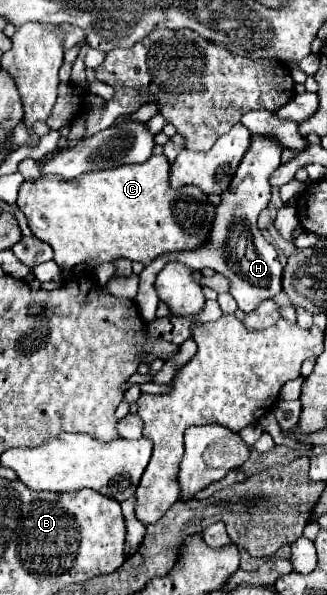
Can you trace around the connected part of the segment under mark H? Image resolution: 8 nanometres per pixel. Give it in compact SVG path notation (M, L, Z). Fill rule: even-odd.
M251 135L251 145L237 167L237 173L225 193L221 193L221 203L215 207L215 221L211 225L209 241L201 245L201 249L193 251L181 251L181 253L167 253L157 259L153 259L143 271L141 271L141 283L139 283L139 293L135 297L139 315L151 323L157 319L157 305L159 297L155 293L155 277L157 273L165 267L169 261L181 261L189 265L195 271L201 271L205 267L215 269L217 273L225 275L231 281L231 295L235 297L237 305L241 311L251 313L261 301L273 299L281 291L281 273L283 267L279 263L275 247L265 241L257 227L257 217L259 213L267 207L271 199L271 183L269 177L271 173L281 165L281 143L273 139L271 135Z

